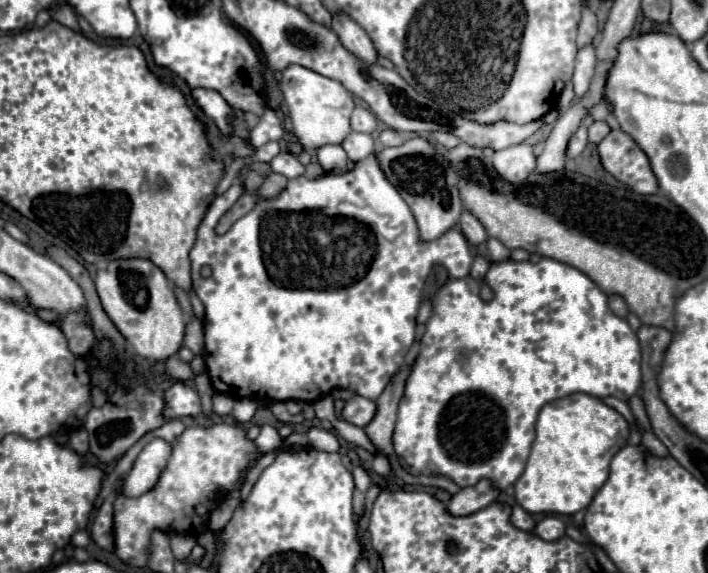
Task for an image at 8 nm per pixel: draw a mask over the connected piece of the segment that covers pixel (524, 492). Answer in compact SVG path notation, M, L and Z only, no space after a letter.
M573 393L543 405L537 417L535 441L531 445L525 471L517 479L517 503L533 515L573 515L585 509L607 481L611 457L627 443L627 439L627 421L597 397Z

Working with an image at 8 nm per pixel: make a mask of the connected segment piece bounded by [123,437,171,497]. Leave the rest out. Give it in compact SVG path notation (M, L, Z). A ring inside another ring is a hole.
M159 437L147 443L123 481L125 495L139 497L145 491L149 491L157 483L161 471L165 469L169 455L171 455L171 443Z

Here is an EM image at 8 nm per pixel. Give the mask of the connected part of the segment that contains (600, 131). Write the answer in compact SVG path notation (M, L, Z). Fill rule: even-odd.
M595 121L595 123L587 129L587 135L589 135L589 141L591 141L591 143L599 143L607 133L609 133L609 125L603 123L603 121Z

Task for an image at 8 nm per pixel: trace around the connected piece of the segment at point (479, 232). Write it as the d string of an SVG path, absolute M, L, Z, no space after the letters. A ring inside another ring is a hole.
M463 211L463 213L461 213L459 229L461 229L461 233L467 237L467 241L473 243L473 245L479 245L479 243L483 243L483 241L487 239L485 227L483 227L483 225L479 223L479 219L477 219L473 213L469 213L469 211Z

